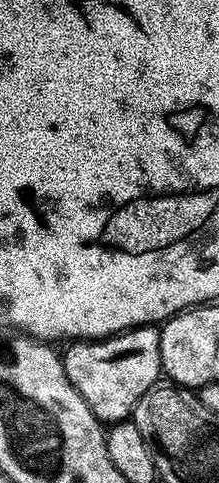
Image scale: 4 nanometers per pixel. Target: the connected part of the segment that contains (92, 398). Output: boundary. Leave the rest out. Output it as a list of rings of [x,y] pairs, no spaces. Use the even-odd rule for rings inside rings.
[[[141,328],[99,342],[73,342],[63,351],[64,371],[74,388],[92,409],[92,415],[104,424],[119,424],[133,417],[136,405],[161,381],[164,365],[160,359],[160,335],[155,329]]]

